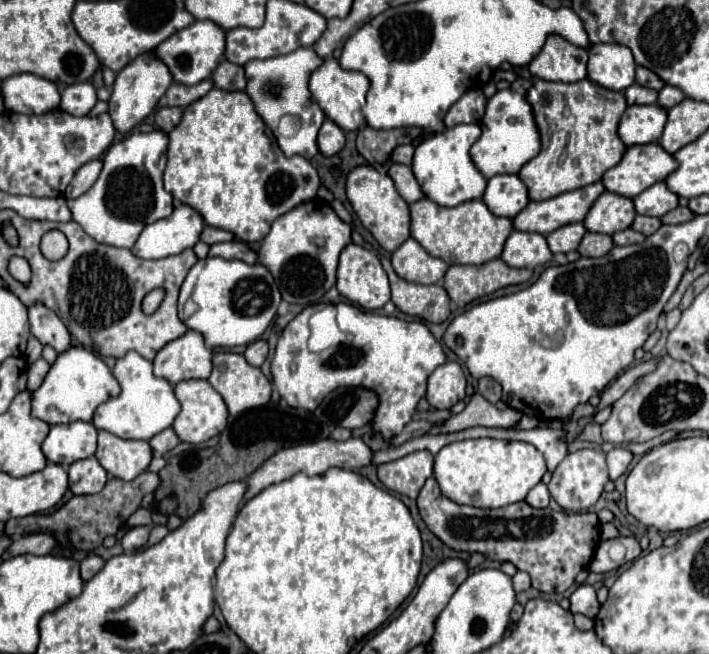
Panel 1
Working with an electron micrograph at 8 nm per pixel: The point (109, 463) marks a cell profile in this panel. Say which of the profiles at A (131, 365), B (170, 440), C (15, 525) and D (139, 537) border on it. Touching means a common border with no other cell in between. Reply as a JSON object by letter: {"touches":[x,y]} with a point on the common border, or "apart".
{"A":{"touches":[122,438]},"B":{"touches":[151,448]},"C":{"touches":[128,480]},"D":"apart"}

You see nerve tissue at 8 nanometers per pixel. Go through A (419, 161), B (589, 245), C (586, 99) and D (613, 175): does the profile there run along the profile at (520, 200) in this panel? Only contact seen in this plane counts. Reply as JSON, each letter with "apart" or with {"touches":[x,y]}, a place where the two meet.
{"A":{"touches":[484,190]},"B":"apart","C":{"touches":[525,186]},"D":"apart"}

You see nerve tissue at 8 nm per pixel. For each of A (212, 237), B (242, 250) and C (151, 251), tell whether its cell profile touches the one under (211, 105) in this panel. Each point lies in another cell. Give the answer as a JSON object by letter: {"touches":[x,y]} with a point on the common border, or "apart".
{"A":{"touches":[222,229]},"B":{"touches":[242,241]},"C":{"touches":[193,210]}}

